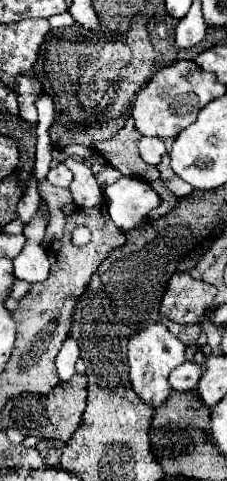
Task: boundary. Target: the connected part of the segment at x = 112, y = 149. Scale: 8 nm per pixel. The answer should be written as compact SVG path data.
M133 117L127 119L125 127L109 141L101 141L95 145L95 149L115 167L119 169L123 175L133 175L139 177L143 181L147 181L153 189L159 191L161 195L161 207L157 207L155 211L151 211L151 219L159 219L165 217L167 213L171 213L171 209L177 205L177 197L167 189L167 185L161 181L157 167L147 165L137 151L137 141L141 139L141 133L135 129Z

